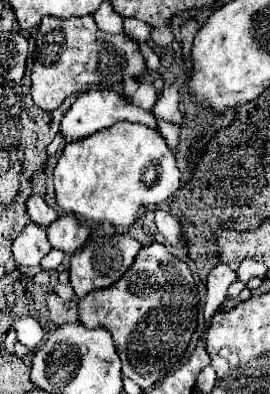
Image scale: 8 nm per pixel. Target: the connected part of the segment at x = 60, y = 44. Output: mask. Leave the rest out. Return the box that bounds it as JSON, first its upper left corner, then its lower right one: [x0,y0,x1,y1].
[31,16,147,110]

